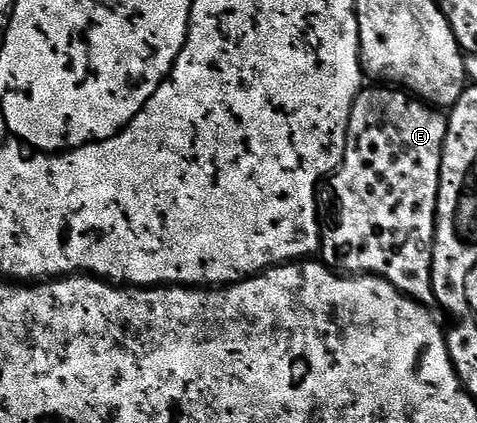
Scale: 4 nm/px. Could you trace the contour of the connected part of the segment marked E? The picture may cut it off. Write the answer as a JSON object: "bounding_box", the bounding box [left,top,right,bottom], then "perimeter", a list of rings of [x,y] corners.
{"bounding_box":[320,88,447,307],"perimeter":[[[364,88],[354,101],[348,124],[344,160],[332,175],[334,222],[322,227],[320,258],[335,272],[346,276],[373,276],[392,285],[399,294],[420,307],[435,305],[432,284],[434,225],[438,219],[438,189],[447,115],[441,109],[401,89]]]}

